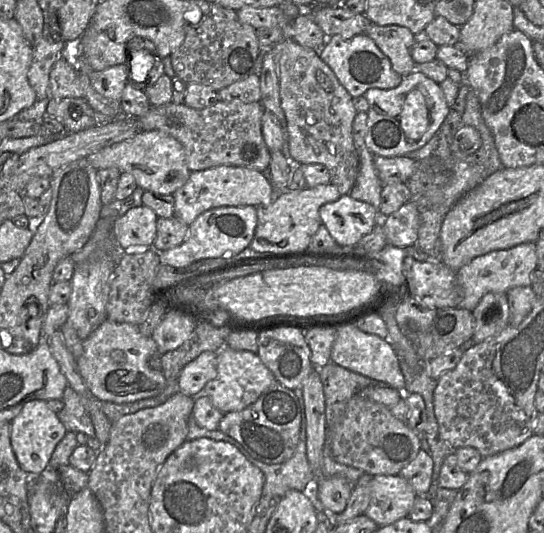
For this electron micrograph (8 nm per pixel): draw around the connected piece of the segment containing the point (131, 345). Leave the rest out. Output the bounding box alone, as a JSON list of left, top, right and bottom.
[76,319,167,404]

